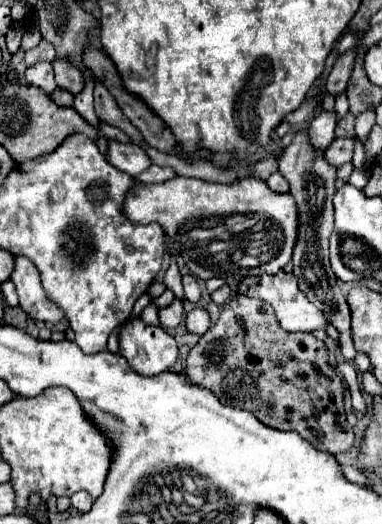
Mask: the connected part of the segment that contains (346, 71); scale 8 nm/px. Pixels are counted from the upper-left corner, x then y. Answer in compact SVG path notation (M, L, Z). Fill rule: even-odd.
M348 51L344 53L342 57L336 59L328 79L326 79L326 93L330 95L340 95L346 91L346 83L348 83L348 77L352 73L352 65L354 65L354 57L356 57L356 51Z

